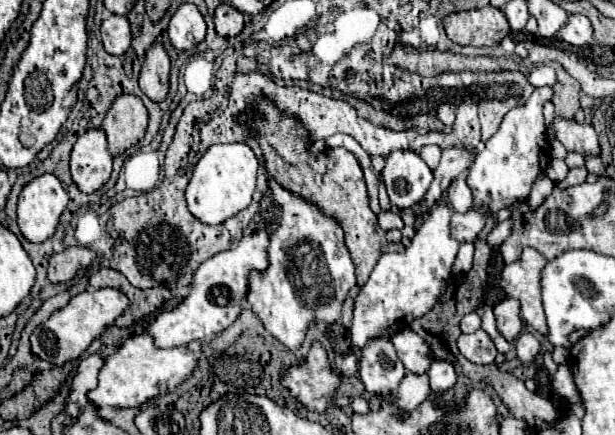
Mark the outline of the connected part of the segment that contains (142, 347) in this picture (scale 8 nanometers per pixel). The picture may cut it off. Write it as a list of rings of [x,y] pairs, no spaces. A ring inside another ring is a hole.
[[[147,333],[135,335],[125,339],[115,353],[111,353],[101,371],[99,371],[99,385],[87,393],[87,399],[95,407],[139,407],[145,401],[175,389],[185,377],[193,373],[193,367],[201,355],[201,343],[193,341],[183,347],[173,349],[159,349],[153,345],[153,339]]]

